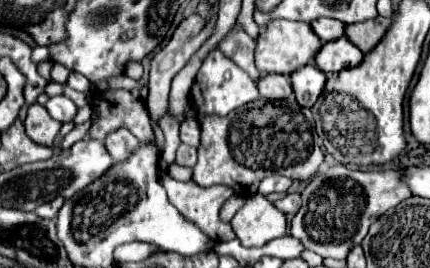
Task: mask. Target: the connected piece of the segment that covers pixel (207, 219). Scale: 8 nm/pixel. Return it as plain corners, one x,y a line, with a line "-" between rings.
170,175
160,177
160,183
164,185
164,189
166,189
168,197
170,197
170,203
180,211
180,215
182,215
186,221
192,221
204,235
208,235
210,241
220,243
220,241
230,241
230,239
236,237
234,231
232,231
232,227
230,227
228,223
222,223
222,221
220,221
220,215
218,215
222,203
224,203
230,195
234,195
234,191
232,191
230,187
226,187
226,185
200,187
200,185
194,183
194,181
182,183
182,181
172,179

